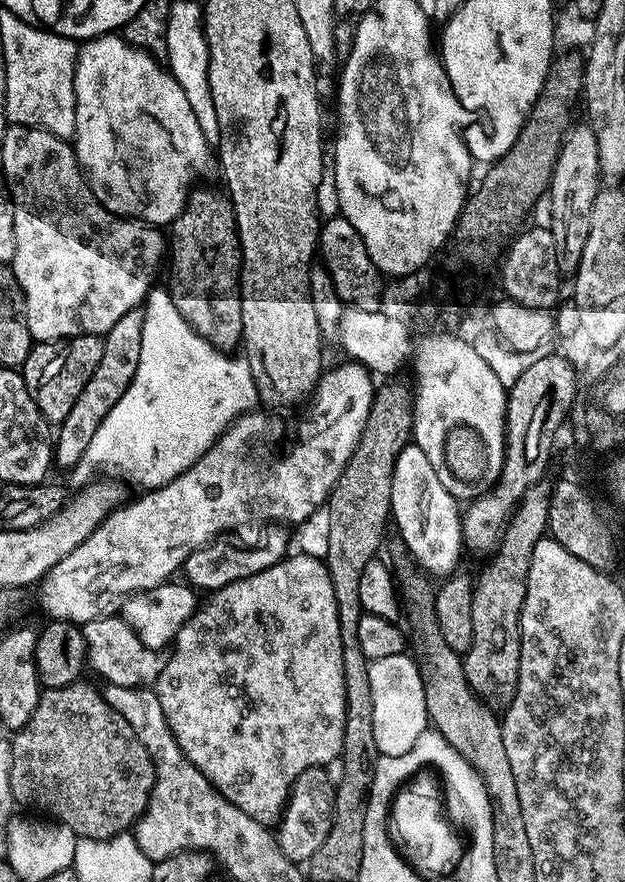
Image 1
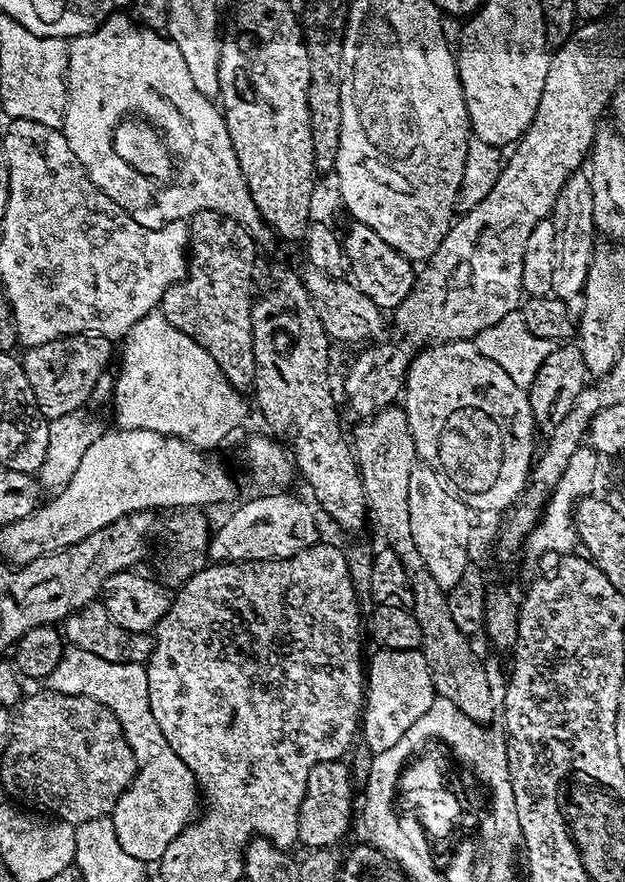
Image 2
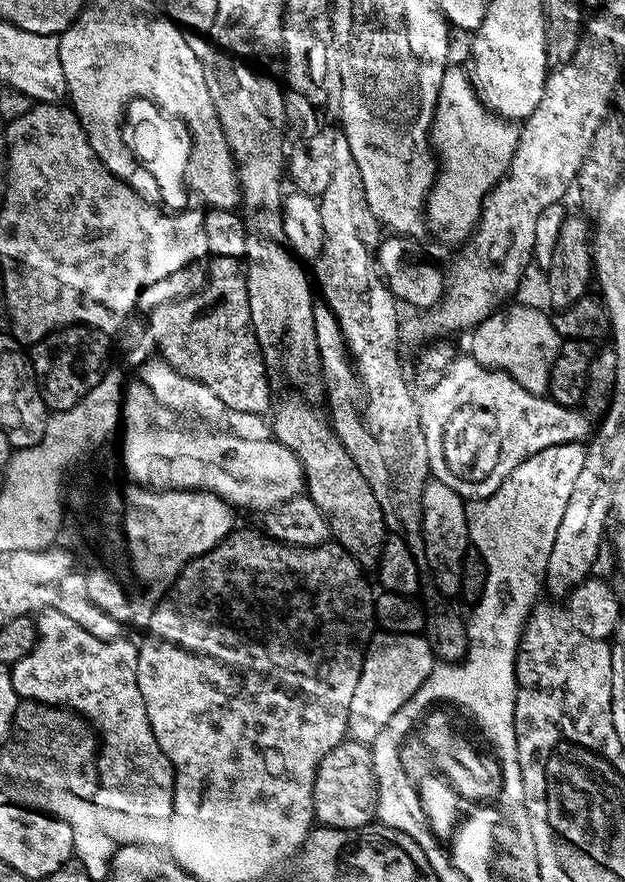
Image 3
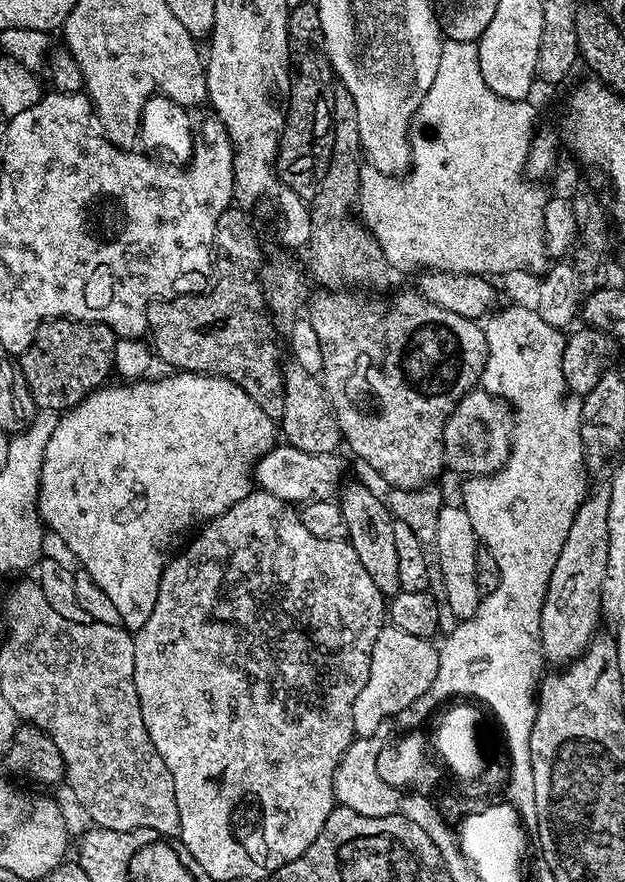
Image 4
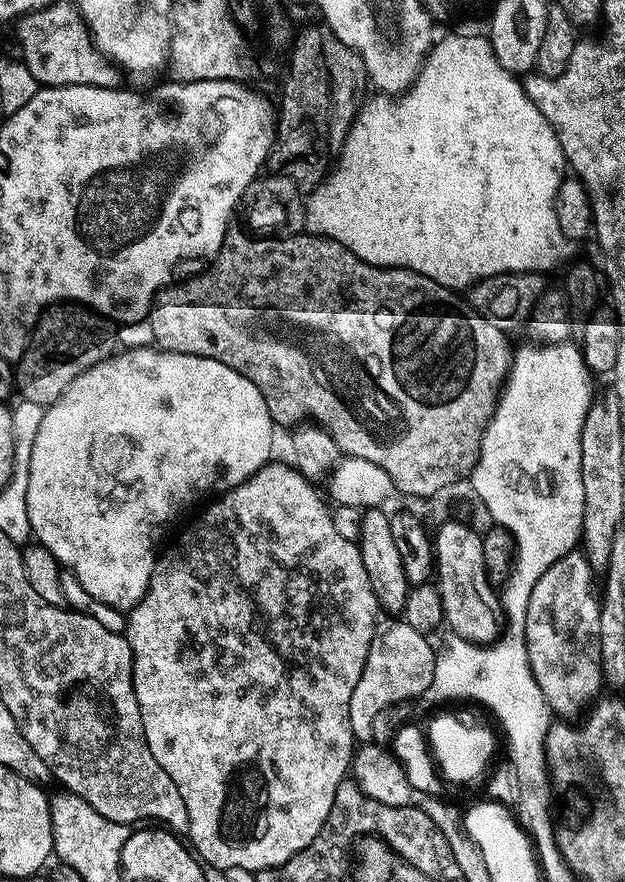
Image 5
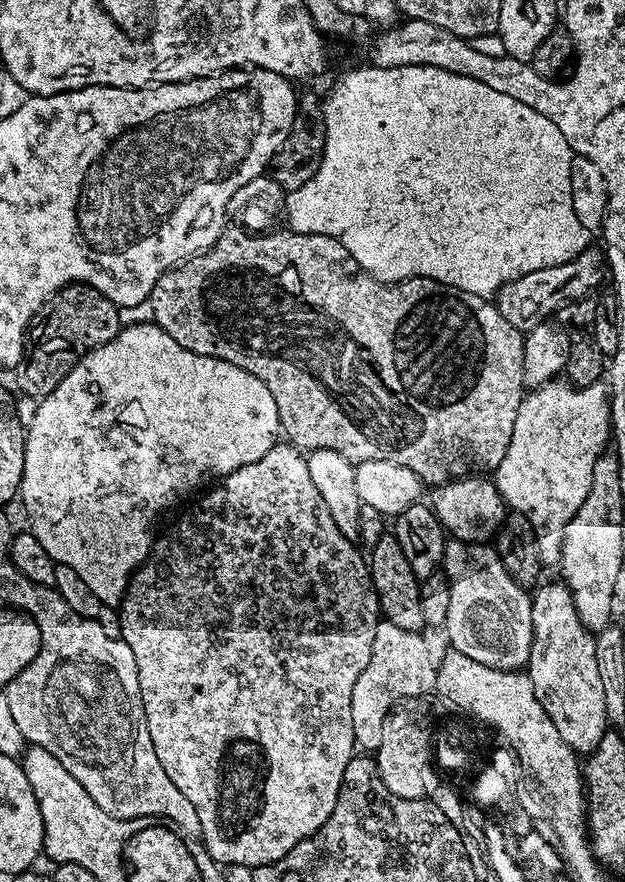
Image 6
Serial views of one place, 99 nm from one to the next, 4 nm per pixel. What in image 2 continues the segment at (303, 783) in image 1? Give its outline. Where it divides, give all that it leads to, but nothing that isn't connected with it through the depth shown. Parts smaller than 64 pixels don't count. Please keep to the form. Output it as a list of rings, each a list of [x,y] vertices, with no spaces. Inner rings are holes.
[[[343,759],[330,762],[318,762],[314,770],[310,770],[306,782],[306,794],[302,798],[302,806],[298,814],[299,843],[305,849],[331,848],[339,845],[339,840],[349,834],[354,824],[354,806],[352,810],[352,787],[354,781],[349,768]]]

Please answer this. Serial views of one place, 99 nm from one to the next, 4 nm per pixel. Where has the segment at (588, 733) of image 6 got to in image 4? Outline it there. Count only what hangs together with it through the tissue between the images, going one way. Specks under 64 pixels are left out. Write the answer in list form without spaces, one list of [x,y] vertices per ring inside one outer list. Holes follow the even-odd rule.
[[[589,495],[578,506],[570,534],[562,542],[558,562],[546,586],[540,610],[540,651],[543,659],[564,666],[587,652],[588,644],[597,635],[596,623],[601,623],[600,591],[606,574],[608,558],[607,532],[608,497]]]

